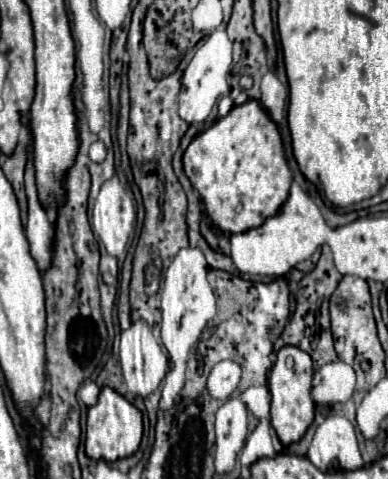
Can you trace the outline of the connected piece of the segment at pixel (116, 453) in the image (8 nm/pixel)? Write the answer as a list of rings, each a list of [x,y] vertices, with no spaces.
[[[101,388],[99,402],[89,408],[87,414],[87,430],[85,430],[85,454],[91,460],[115,462],[131,456],[143,438],[143,418],[141,412],[129,404],[121,394],[113,388]]]

